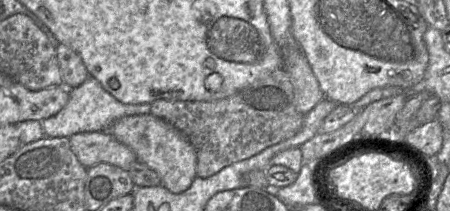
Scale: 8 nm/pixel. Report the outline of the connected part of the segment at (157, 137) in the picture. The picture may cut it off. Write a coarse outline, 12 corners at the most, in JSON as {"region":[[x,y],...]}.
{"region":[[150,113],[107,130],[172,193],[196,177],[187,138]]}

